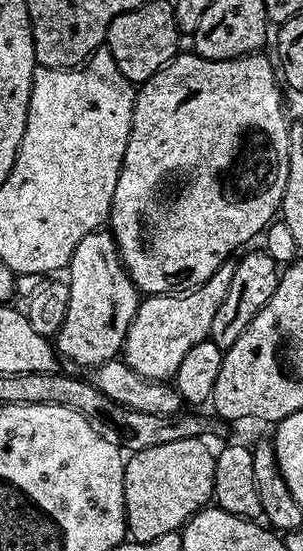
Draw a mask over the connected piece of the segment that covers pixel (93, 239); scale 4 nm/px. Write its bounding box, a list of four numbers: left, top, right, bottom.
[55,229,139,369]

